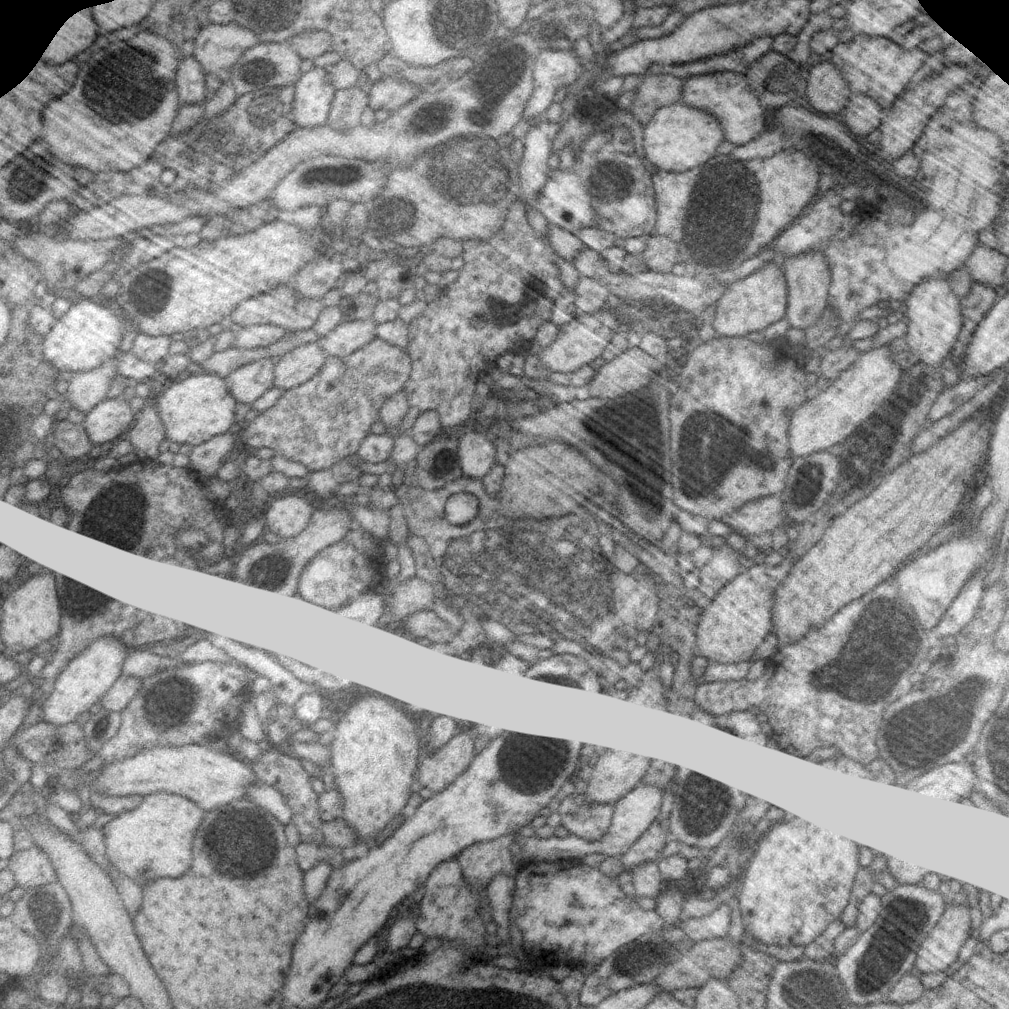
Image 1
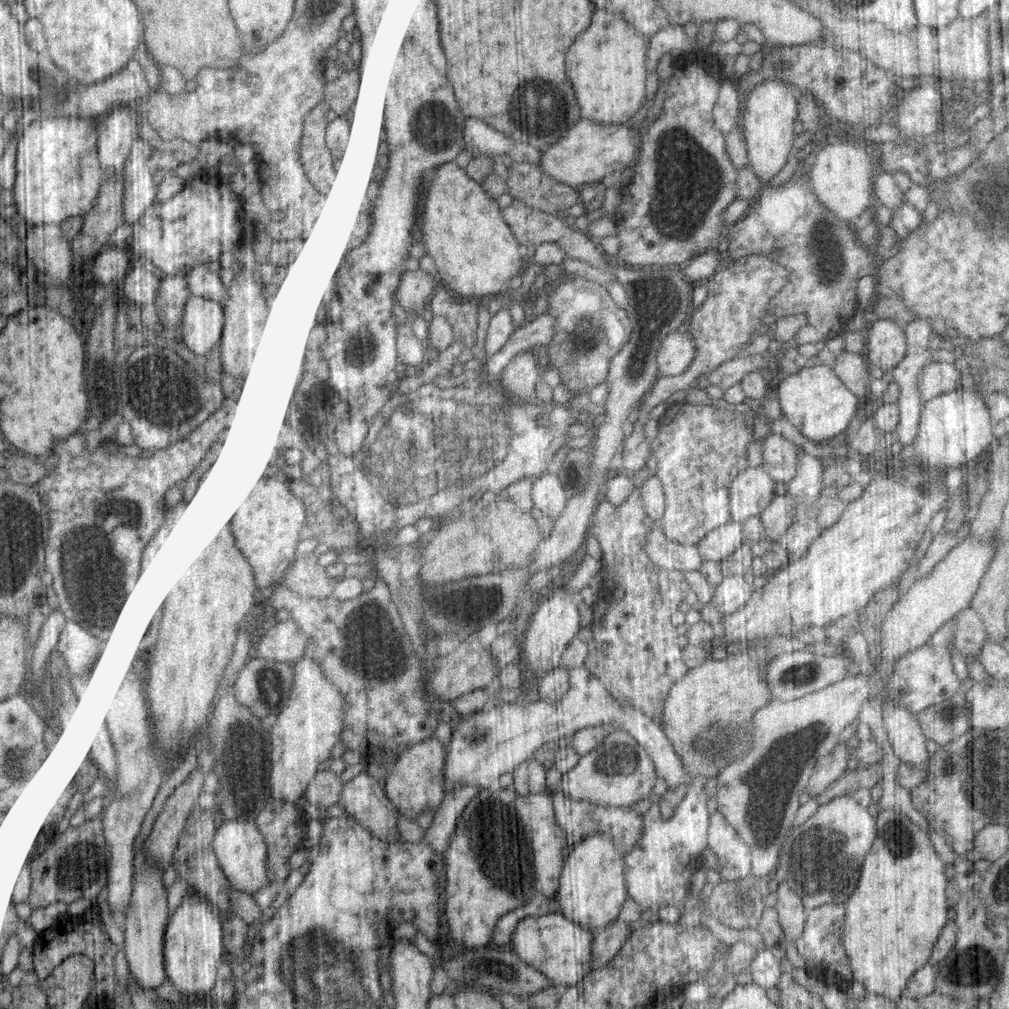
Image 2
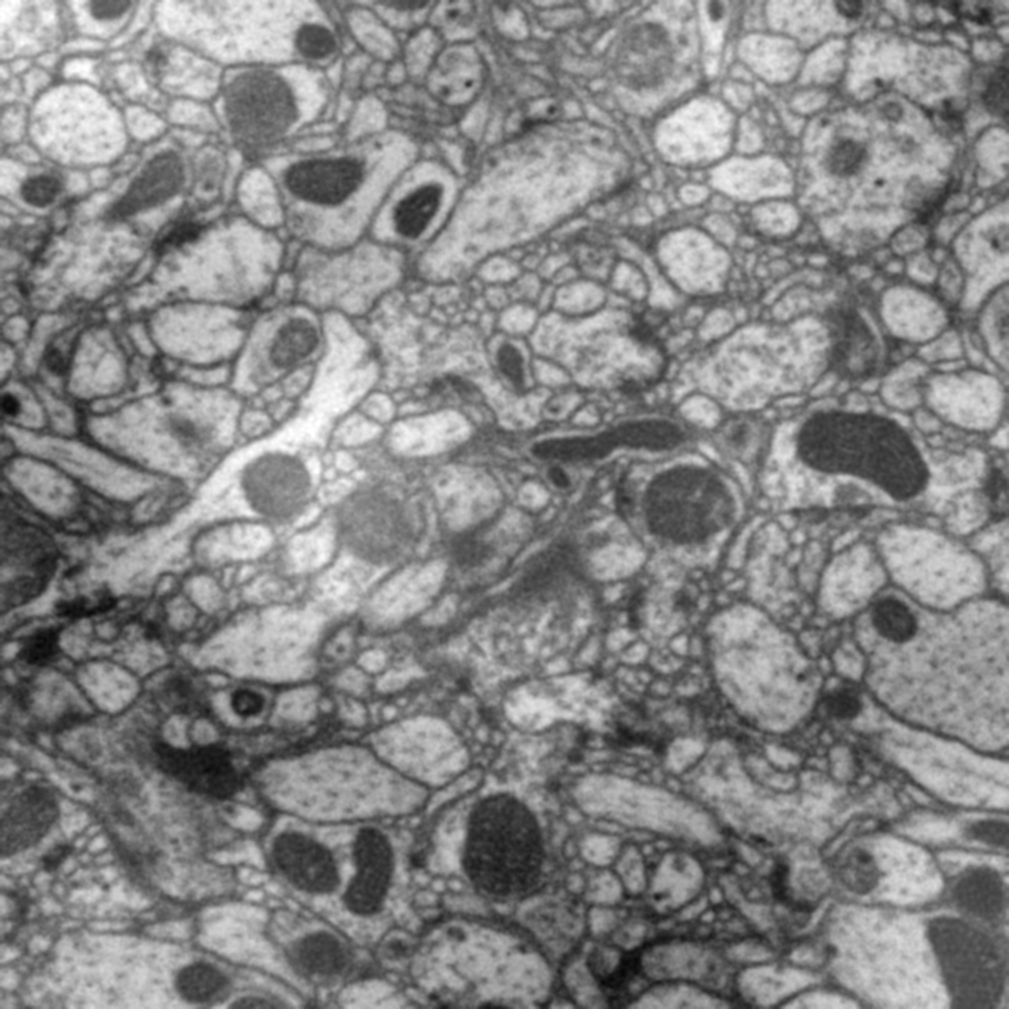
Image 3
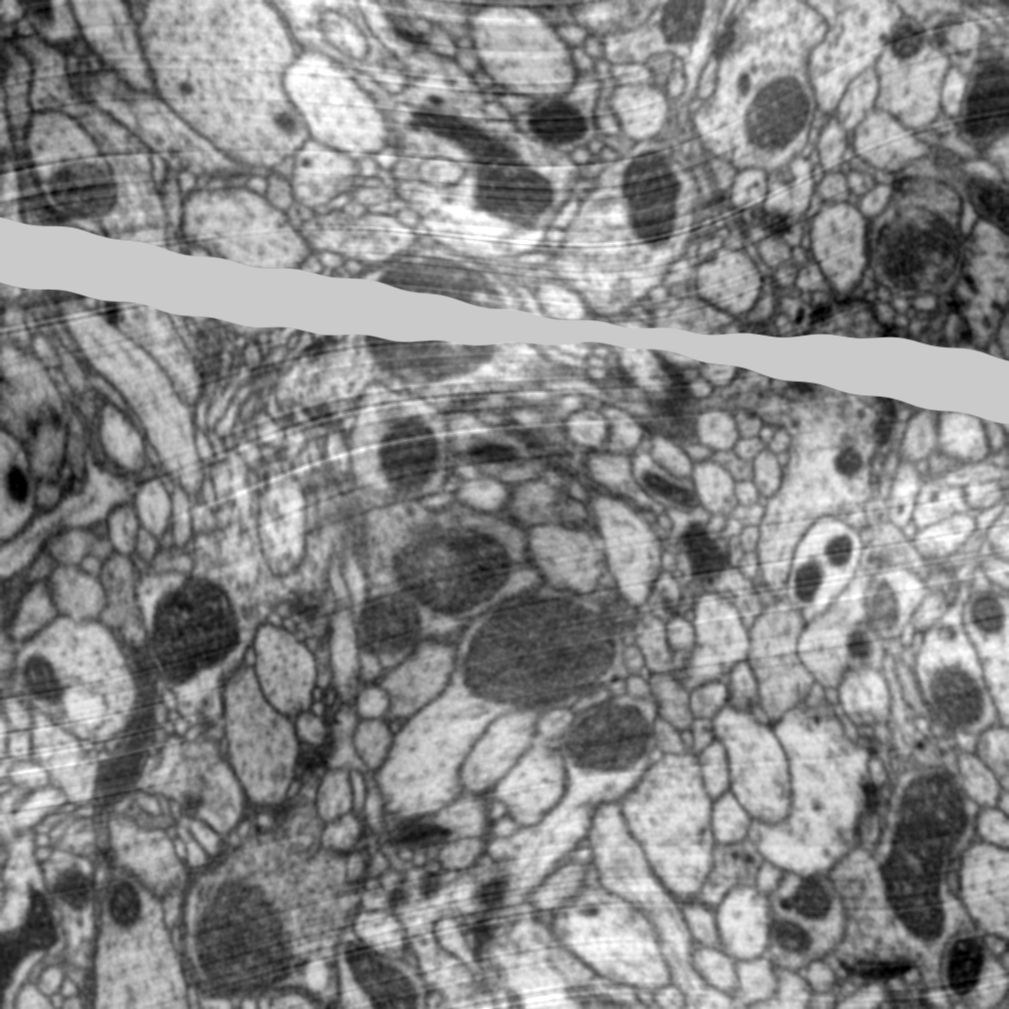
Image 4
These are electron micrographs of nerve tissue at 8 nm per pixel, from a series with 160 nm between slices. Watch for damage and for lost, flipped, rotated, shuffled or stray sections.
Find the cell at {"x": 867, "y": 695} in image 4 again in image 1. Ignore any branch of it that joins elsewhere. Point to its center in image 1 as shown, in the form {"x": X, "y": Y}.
{"x": 554, "y": 71}

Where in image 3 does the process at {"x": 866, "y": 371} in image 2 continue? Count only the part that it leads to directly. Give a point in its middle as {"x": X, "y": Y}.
{"x": 719, "y": 226}

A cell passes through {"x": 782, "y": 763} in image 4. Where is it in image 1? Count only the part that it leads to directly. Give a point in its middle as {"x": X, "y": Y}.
{"x": 678, "y": 137}

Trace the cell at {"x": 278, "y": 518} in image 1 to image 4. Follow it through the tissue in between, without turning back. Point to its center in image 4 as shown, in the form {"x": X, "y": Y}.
{"x": 564, "y": 306}

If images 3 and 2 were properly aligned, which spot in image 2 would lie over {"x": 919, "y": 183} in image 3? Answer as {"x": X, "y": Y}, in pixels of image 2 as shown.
{"x": 957, "y": 216}

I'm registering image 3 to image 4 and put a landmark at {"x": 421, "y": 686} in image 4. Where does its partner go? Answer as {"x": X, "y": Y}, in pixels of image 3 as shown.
{"x": 373, "y": 620}

